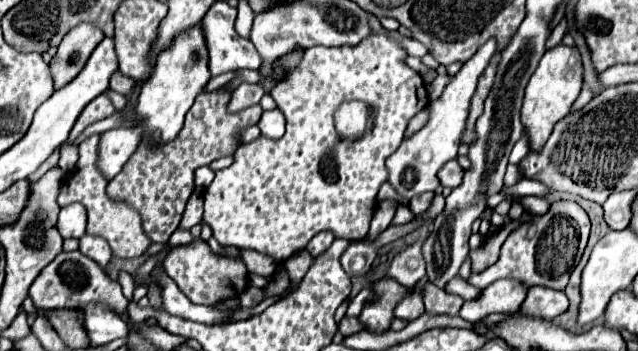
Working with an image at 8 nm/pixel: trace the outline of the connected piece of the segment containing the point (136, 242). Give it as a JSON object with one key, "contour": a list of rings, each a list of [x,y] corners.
{"contour":[[[96,134],[88,137],[79,145],[79,160],[74,172],[67,174],[67,178],[65,178],[63,186],[61,186],[61,192],[57,196],[59,198],[57,204],[61,208],[67,206],[67,204],[73,204],[73,202],[83,204],[85,210],[87,210],[87,234],[105,238],[117,258],[137,258],[137,256],[143,256],[149,250],[151,240],[149,240],[149,236],[143,230],[139,212],[135,208],[127,206],[127,204],[113,202],[107,196],[105,188],[107,188],[109,180],[101,174],[101,170],[96,165],[99,140],[100,134]]]}

